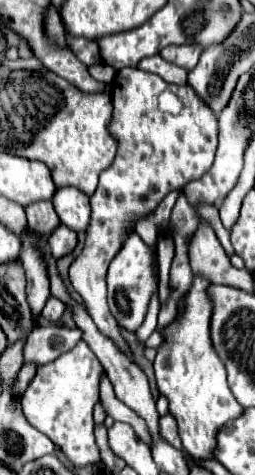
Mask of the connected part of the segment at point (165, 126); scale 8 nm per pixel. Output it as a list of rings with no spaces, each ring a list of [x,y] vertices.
[[[135,67],[117,71],[113,79],[111,99],[113,99],[113,119],[109,123],[109,133],[119,141],[117,145],[119,149],[111,167],[101,173],[97,191],[89,197],[91,221],[85,231],[85,247],[69,267],[69,281],[73,289],[81,295],[95,325],[129,355],[127,343],[121,337],[121,329],[107,307],[107,287],[105,287],[107,267],[111,259],[117,255],[117,251],[123,247],[125,239],[135,231],[135,223],[139,219],[149,217],[167,193],[171,193],[177,187],[183,187],[189,181],[199,179],[201,175],[205,175],[205,171],[209,171],[217,151],[217,117],[209,107],[205,107],[205,103],[195,95],[191,87],[165,83],[161,77],[139,71]]]

